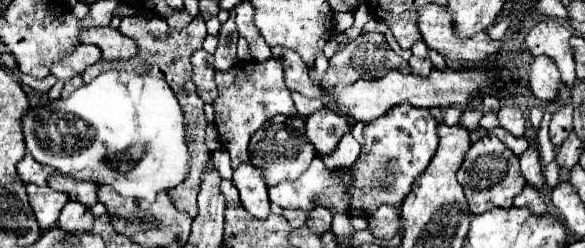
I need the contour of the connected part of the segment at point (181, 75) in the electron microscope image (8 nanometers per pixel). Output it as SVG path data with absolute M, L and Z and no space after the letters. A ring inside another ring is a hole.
M122 17L122 23L120 23L120 31L126 35L126 37L132 37L136 43L138 43L138 55L132 57L132 59L126 59L126 61L98 61L96 65L88 67L84 73L82 73L82 79L84 83L88 83L90 79L94 79L96 75L108 71L108 69L128 69L128 71L136 71L136 73L144 73L144 75L154 75L158 77L158 71L162 71L162 77L164 81L172 87L172 91L176 93L176 97L180 99L180 105L182 105L182 111L184 111L184 117L186 117L186 135L188 135L188 149L190 149L190 159L192 159L192 171L188 175L188 179L168 191L172 203L176 205L178 211L182 213L188 213L192 219L196 219L198 215L198 205L196 205L196 195L198 195L198 189L200 189L200 177L202 177L202 171L210 159L210 151L208 147L204 145L204 129L206 129L206 119L204 119L204 101L196 95L196 87L192 83L192 67L190 67L190 55L202 47L202 41L206 39L206 25L200 17L196 17L188 27L184 29L170 29L168 23L162 19L162 17L154 17L154 19L142 19L142 17Z

